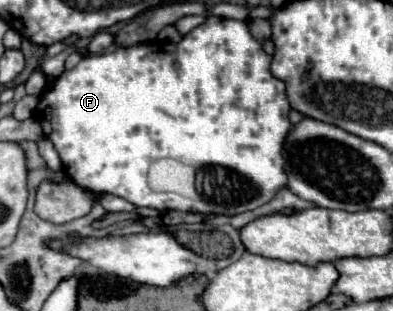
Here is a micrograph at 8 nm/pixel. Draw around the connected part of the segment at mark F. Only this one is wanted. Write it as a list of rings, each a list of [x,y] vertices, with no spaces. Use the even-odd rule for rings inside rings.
[[[209,17],[177,45],[141,43],[101,55],[85,55],[77,67],[63,71],[55,79],[47,95],[45,91],[39,95],[35,119],[59,153],[67,177],[91,193],[119,195],[135,207],[157,211],[179,209],[237,215],[271,201],[275,191],[287,185],[281,147],[291,131],[287,119],[291,107],[285,95],[285,83],[271,75],[269,65],[271,57],[251,37],[247,23]],[[163,157],[207,167],[207,179],[203,179],[203,195],[199,199],[191,201],[189,197],[153,193],[149,189],[149,165]]]

